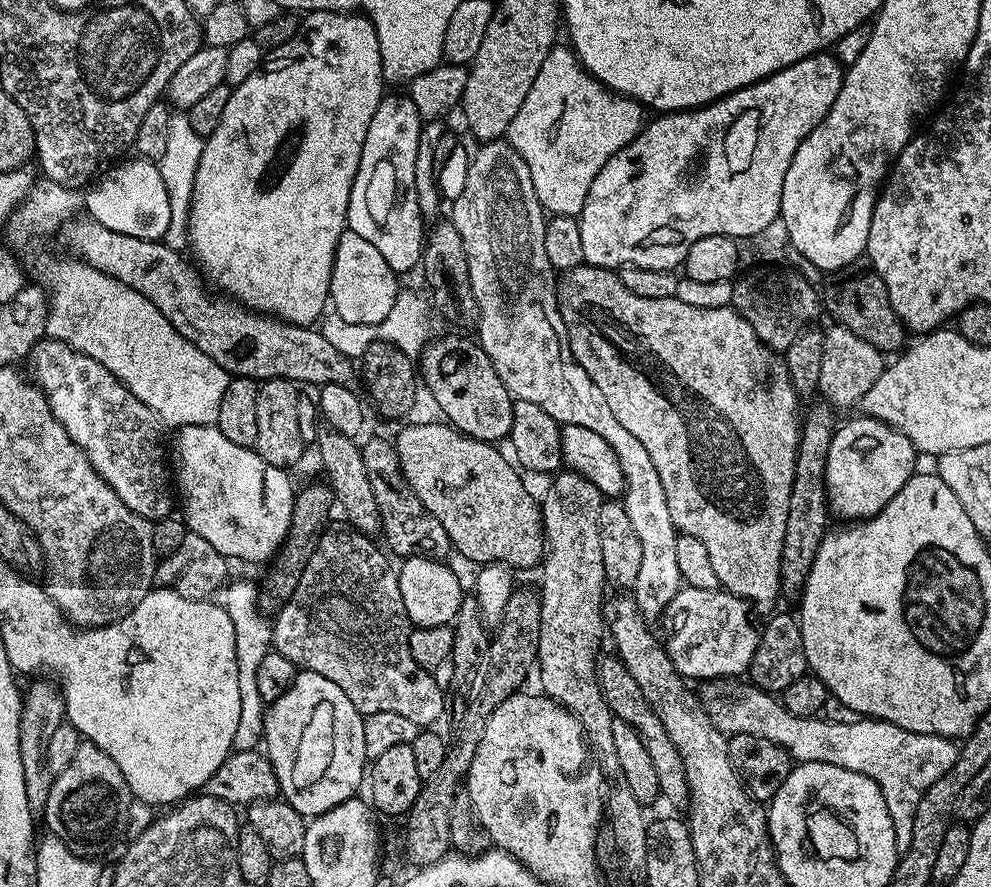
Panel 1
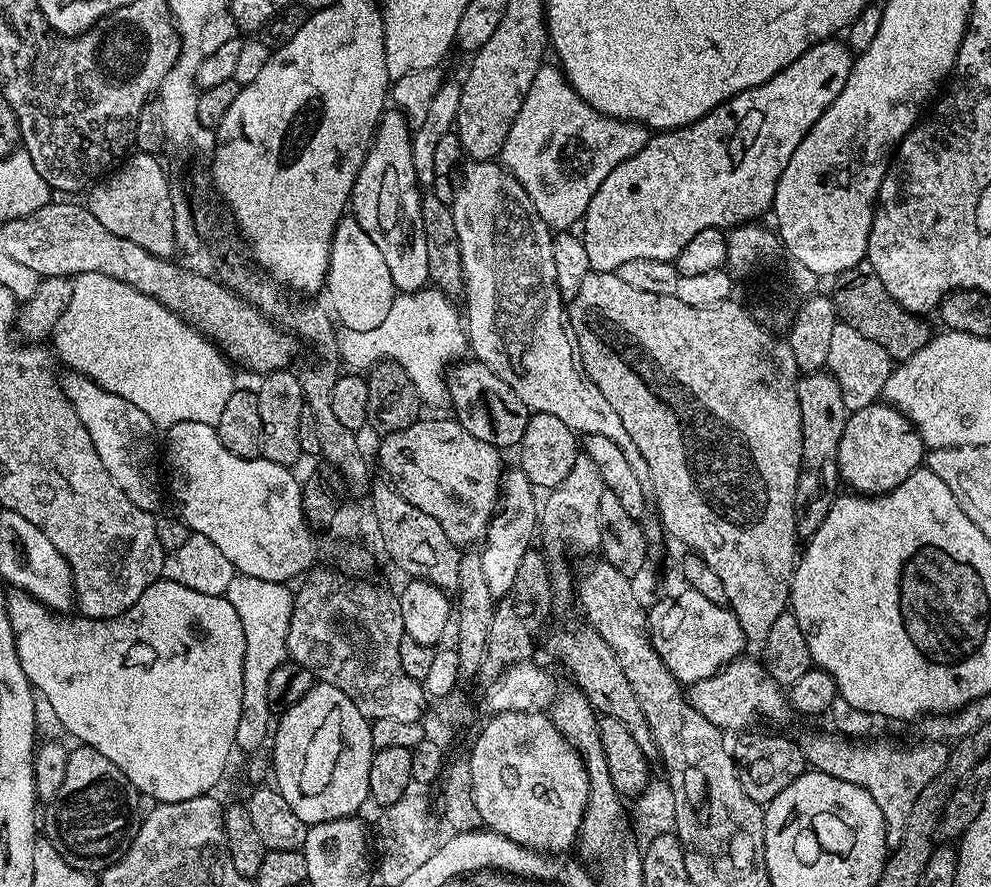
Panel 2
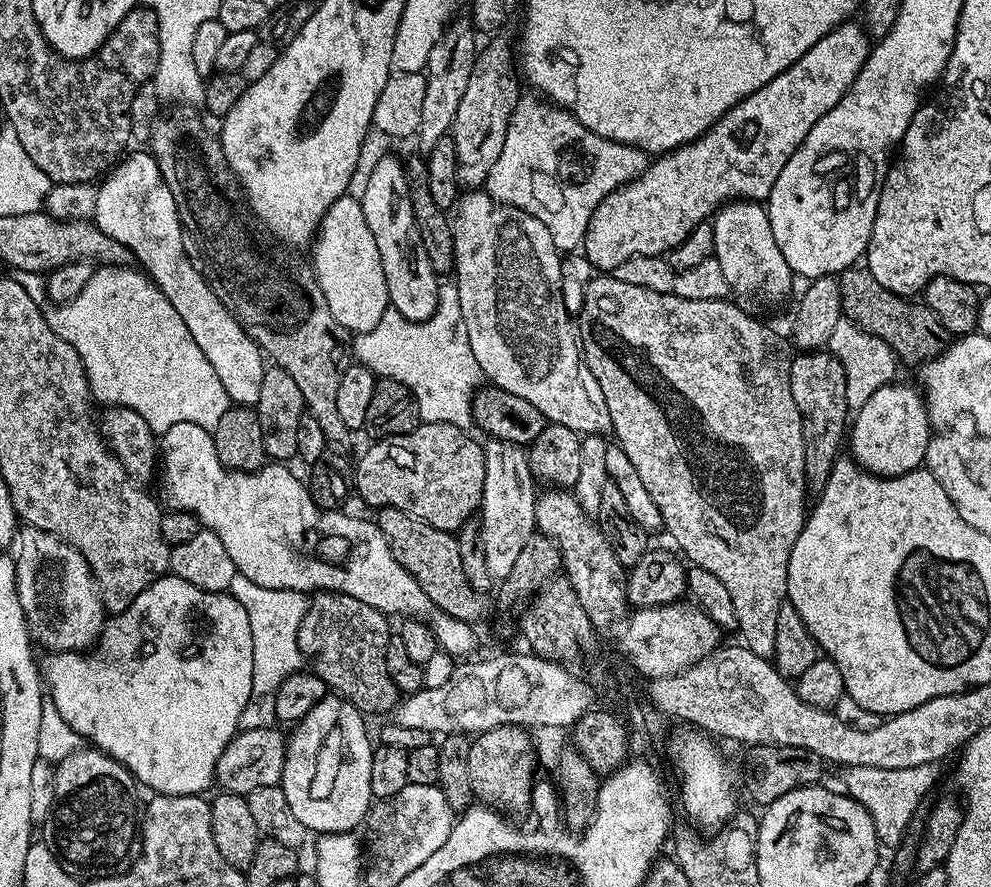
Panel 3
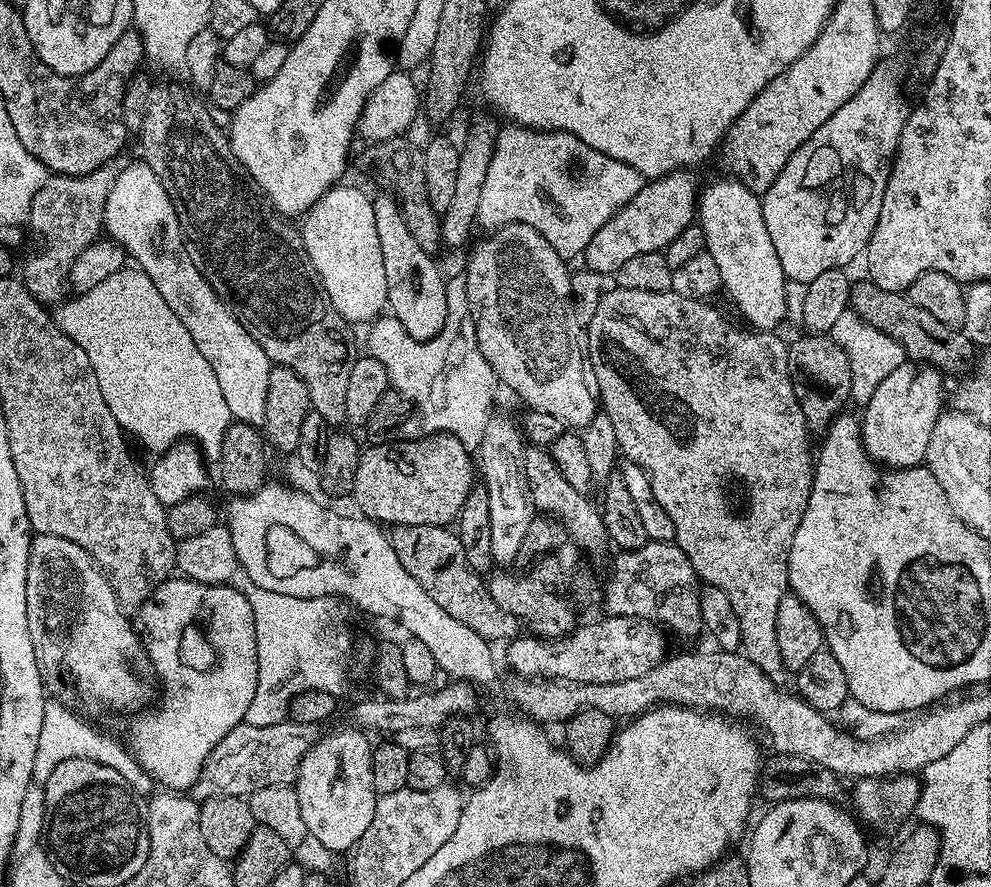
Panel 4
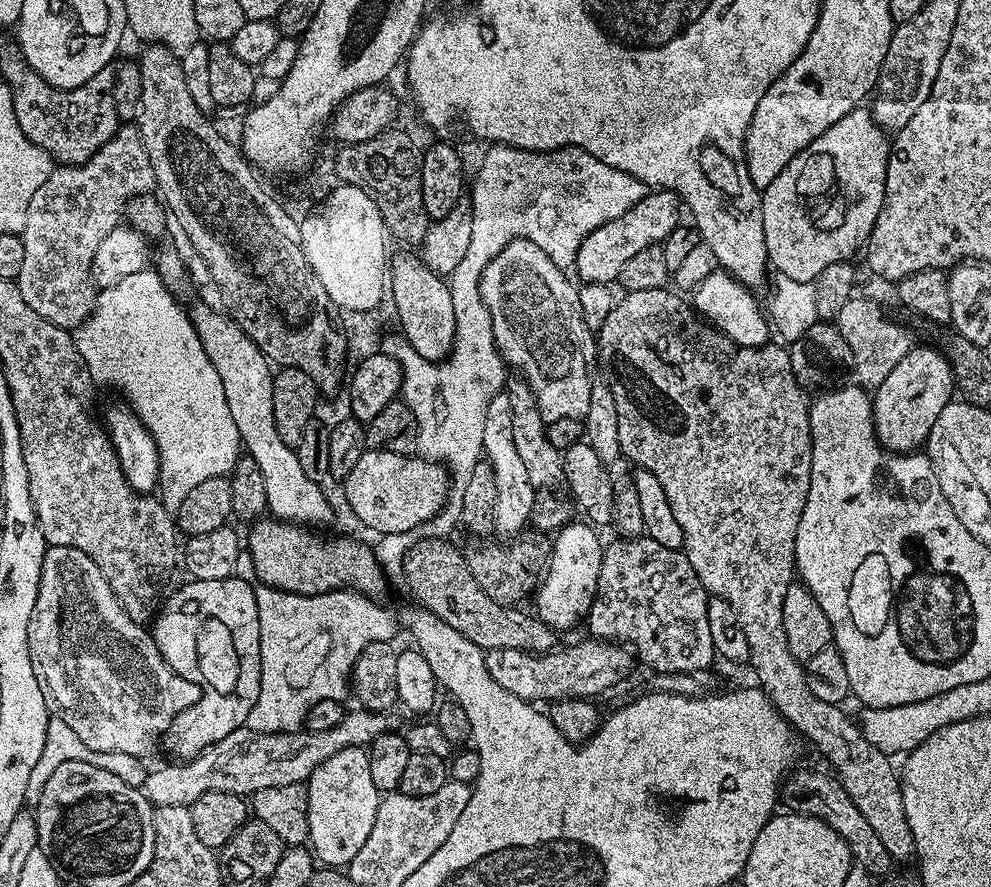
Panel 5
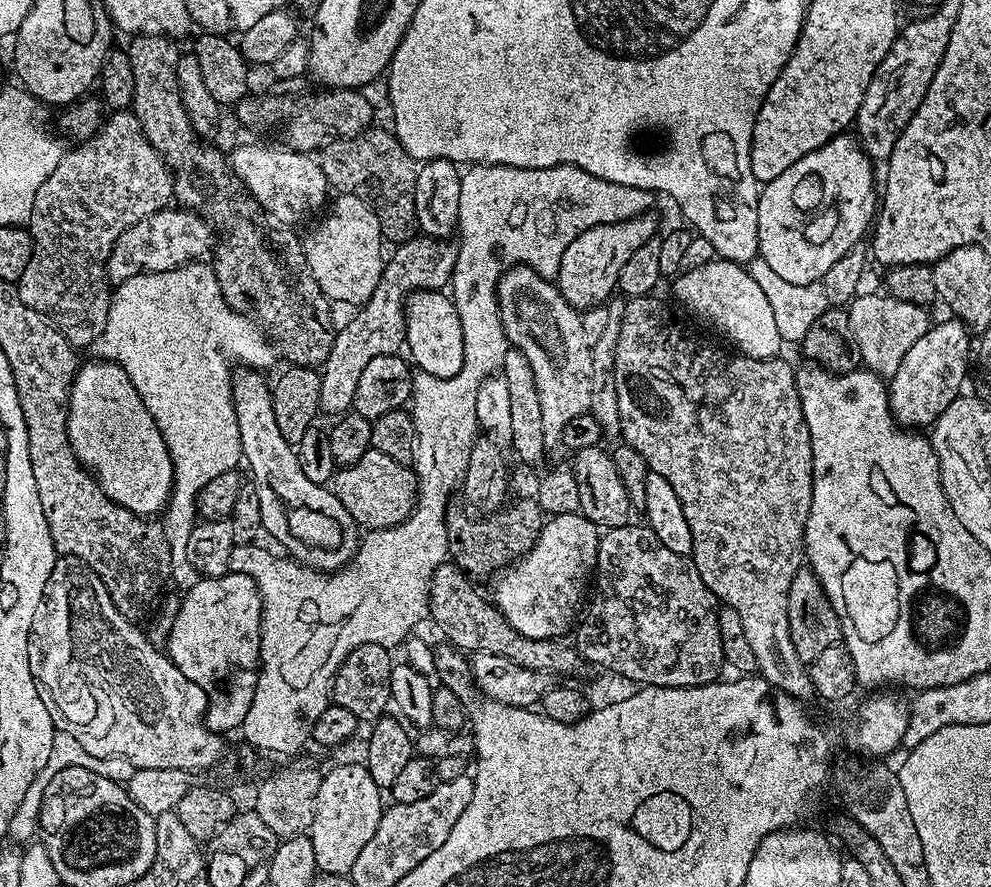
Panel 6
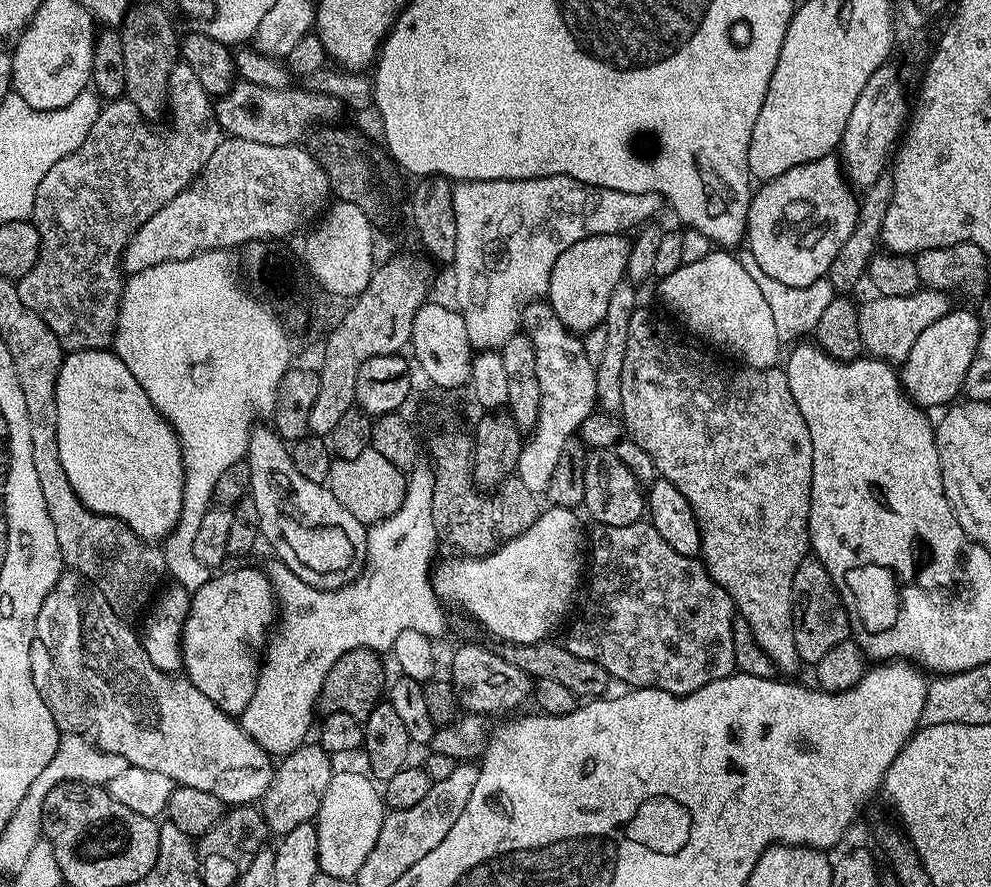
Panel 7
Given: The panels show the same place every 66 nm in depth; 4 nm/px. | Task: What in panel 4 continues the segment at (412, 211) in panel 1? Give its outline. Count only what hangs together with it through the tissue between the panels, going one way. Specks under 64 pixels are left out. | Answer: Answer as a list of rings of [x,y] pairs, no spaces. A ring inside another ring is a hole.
[[[391,194],[376,196],[372,201],[374,226],[378,230],[378,242],[382,246],[382,266],[386,266],[387,307],[391,315],[402,322],[406,334],[417,342],[434,338],[442,330],[446,320],[446,280],[436,269],[436,260],[418,246],[414,234],[406,226],[400,202]]]

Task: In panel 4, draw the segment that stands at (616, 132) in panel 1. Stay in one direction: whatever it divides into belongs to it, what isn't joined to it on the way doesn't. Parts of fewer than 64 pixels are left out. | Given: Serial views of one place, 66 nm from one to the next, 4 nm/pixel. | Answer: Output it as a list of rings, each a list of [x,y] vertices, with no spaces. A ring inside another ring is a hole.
[[[508,126],[512,128],[504,128],[501,127],[499,129],[497,138],[496,138],[496,149],[494,150],[494,154],[490,158],[490,168],[486,170],[486,180],[482,182],[482,196],[480,201],[478,202],[478,210],[476,211],[476,218],[479,224],[479,227],[484,227],[484,230],[492,230],[501,224],[525,224],[526,226],[534,226],[534,230],[538,230],[538,234],[542,234],[546,238],[546,242],[550,242],[550,246],[554,246],[554,250],[556,253],[565,258],[571,258],[571,256],[579,257],[582,253],[588,249],[588,243],[590,242],[590,238],[594,238],[594,234],[598,234],[598,230],[602,228],[602,226],[606,223],[608,219],[614,213],[621,208],[622,206],[626,206],[626,202],[630,202],[630,198],[634,198],[634,194],[638,194],[638,190],[642,190],[642,186],[646,182],[646,178],[643,174],[641,174],[638,170],[634,168],[634,166],[630,166],[626,162],[618,162],[614,158],[610,158],[606,154],[602,154],[598,150],[594,150],[594,146],[586,146],[586,142],[582,142],[582,138],[578,138],[574,134],[570,134],[569,132],[541,132],[539,130],[533,130],[530,128],[521,128],[519,126]]]

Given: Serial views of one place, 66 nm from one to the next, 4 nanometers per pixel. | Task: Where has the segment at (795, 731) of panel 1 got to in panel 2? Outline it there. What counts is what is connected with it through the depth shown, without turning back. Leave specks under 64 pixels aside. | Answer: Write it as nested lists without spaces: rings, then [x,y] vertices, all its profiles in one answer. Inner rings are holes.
[[[839,734],[831,735],[812,736],[808,741],[803,741],[805,761],[815,771],[842,778],[842,782],[854,782],[854,786],[862,786],[862,790],[866,790],[870,798],[878,802],[878,810],[882,810],[889,849],[897,848],[902,843],[902,834],[906,834],[906,821],[910,818],[910,809],[913,808],[918,793],[942,771],[942,766],[946,766],[949,745],[944,742],[919,742],[913,748],[895,748],[892,744],[864,744],[868,742],[853,742]]]

